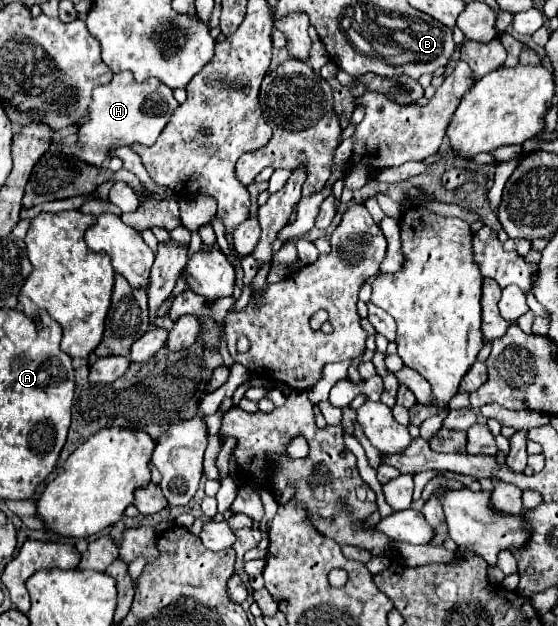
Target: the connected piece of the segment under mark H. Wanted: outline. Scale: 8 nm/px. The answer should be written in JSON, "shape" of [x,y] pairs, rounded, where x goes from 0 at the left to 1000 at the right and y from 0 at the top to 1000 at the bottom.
{"shape":[[[219,113],[204,120],[194,136],[168,142],[161,165],[161,193],[143,200],[140,206],[143,241],[136,241],[133,248],[161,264],[179,267],[194,241],[204,235],[237,228],[272,232],[287,219],[287,209],[294,209],[294,203],[301,200],[301,190],[308,187],[308,177],[315,177],[319,168],[323,165],[312,158],[308,142],[287,133],[287,126],[244,133],[233,113]]]}

